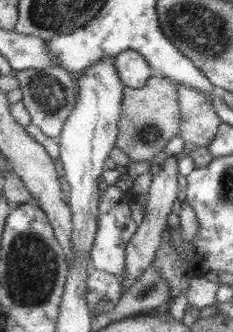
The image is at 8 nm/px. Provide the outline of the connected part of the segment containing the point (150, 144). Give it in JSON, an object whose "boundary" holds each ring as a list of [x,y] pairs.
{"boundary":[[[151,76],[141,88],[123,87],[122,109],[115,146],[132,162],[150,161],[180,131],[180,106],[177,90],[167,77]]]}

